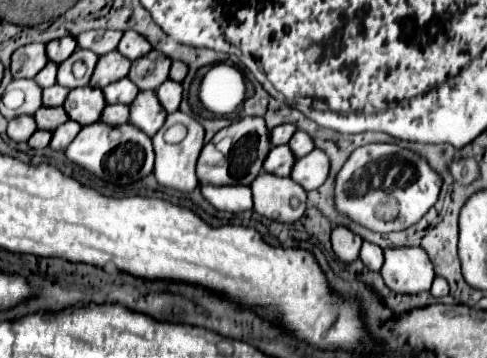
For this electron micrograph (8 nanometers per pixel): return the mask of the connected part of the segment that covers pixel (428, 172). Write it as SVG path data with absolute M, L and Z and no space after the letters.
M397 143L357 147L335 181L335 205L363 227L389 233L417 223L437 201L443 177L419 153Z

